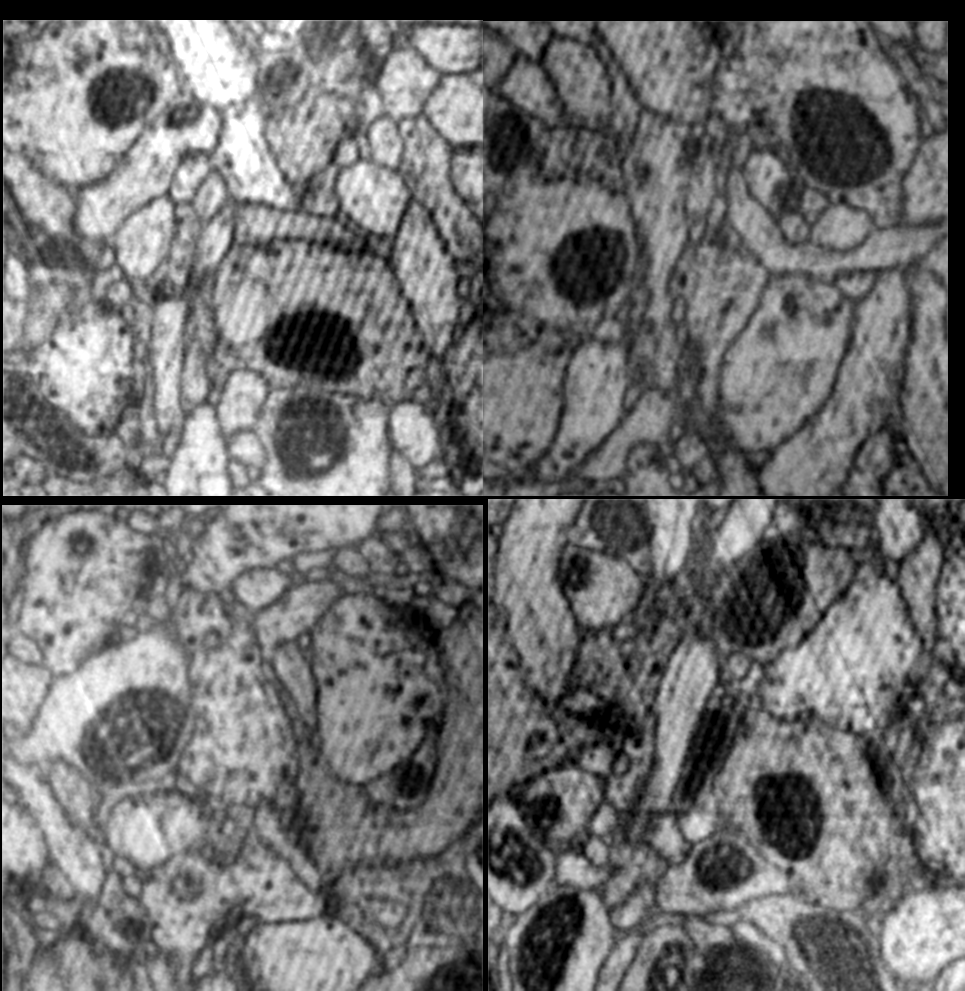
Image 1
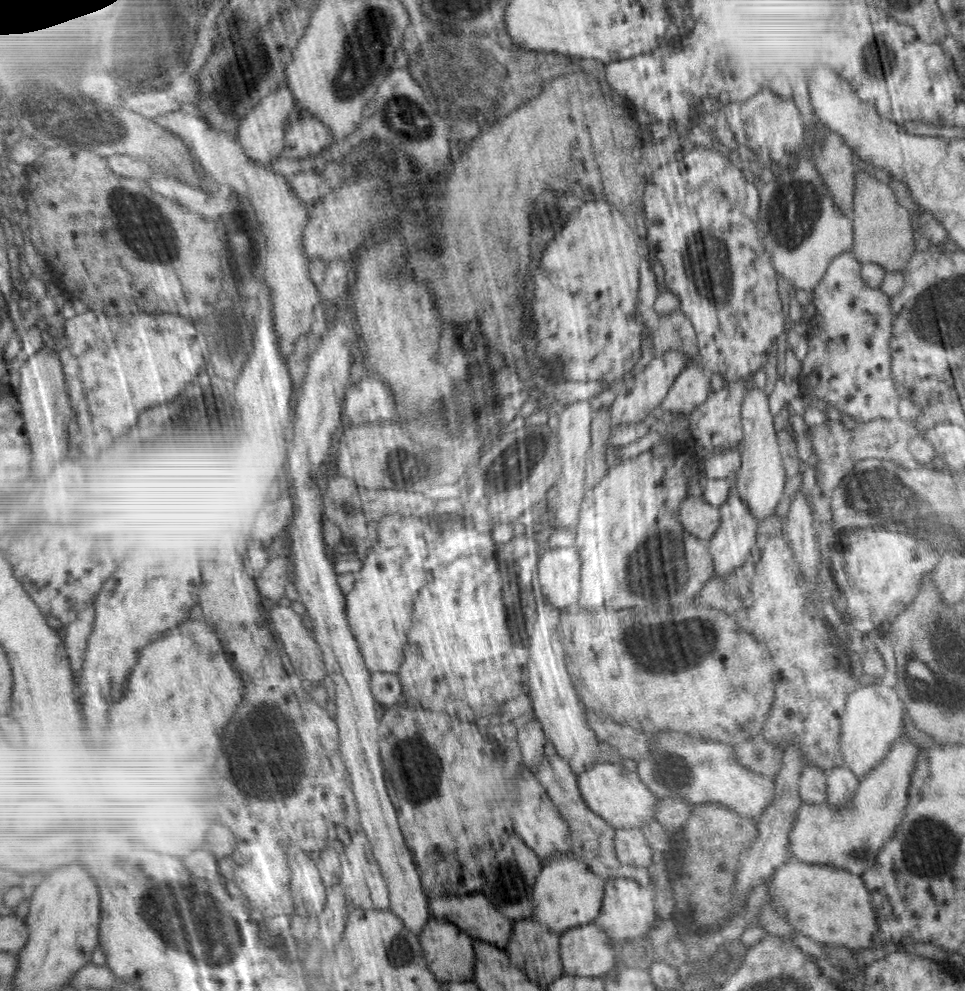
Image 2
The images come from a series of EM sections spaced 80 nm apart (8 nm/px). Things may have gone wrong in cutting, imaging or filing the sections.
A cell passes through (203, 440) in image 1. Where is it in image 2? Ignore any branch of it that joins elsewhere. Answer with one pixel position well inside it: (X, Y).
(759, 479)

